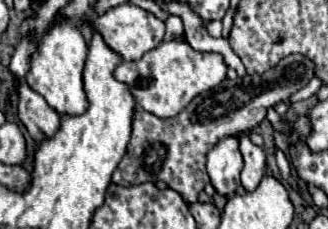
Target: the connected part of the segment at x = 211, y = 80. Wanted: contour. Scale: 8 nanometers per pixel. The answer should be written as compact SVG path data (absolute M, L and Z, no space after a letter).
M176 38L158 44L158 48L152 48L140 60L120 62L114 78L130 88L140 108L158 118L170 118L186 108L200 92L218 86L226 78L226 64L220 54L196 52L184 38Z

